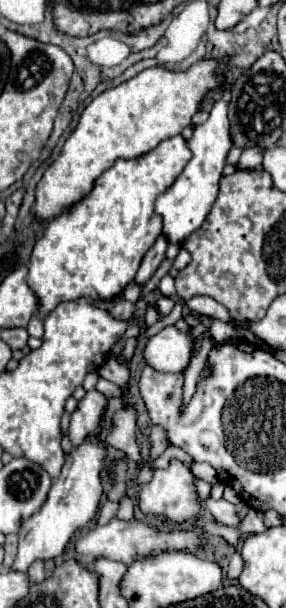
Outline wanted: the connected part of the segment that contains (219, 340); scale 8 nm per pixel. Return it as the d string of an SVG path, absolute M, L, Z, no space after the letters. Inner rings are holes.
M215 319L210 326L210 335L216 341L216 345L222 345L227 341L234 341L236 339L236 331L230 327L230 325L226 325L226 323L222 323L222 321Z

